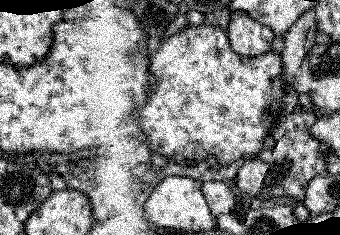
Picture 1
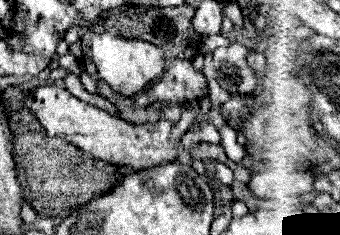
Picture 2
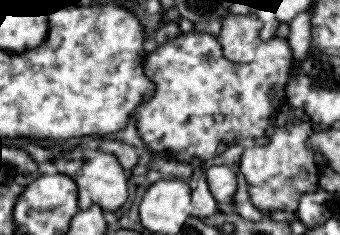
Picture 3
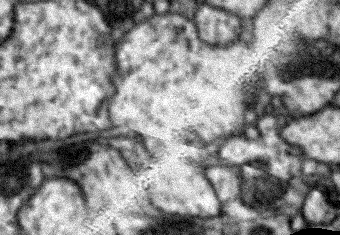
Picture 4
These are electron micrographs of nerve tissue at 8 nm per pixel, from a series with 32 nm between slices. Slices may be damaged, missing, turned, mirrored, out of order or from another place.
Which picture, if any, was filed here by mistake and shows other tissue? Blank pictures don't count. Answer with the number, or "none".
2

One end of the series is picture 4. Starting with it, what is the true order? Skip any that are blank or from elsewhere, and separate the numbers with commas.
4, 1, 3

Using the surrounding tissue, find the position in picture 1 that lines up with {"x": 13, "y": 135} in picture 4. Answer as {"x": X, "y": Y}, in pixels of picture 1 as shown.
{"x": 22, "y": 147}

